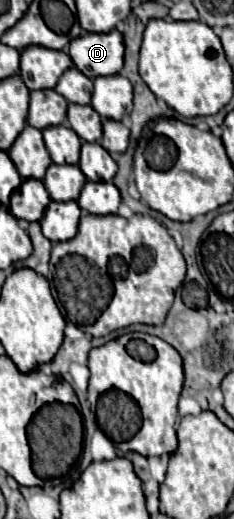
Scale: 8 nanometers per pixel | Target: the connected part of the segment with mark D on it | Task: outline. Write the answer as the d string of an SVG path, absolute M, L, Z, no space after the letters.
M113 29L111 33L83 33L75 37L75 41L71 41L69 45L69 55L75 67L89 79L95 79L99 75L117 75L123 69L123 51L123 35L117 29Z

